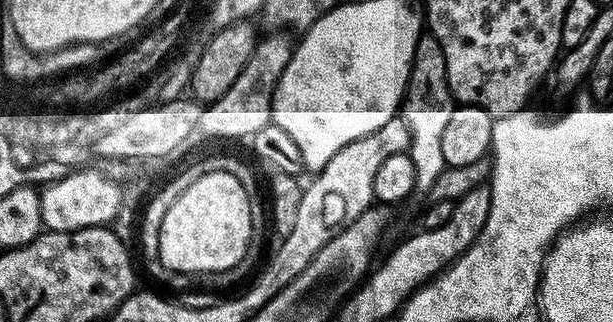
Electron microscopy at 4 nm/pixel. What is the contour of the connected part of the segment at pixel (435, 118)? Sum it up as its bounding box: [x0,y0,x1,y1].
[401,35,457,191]

